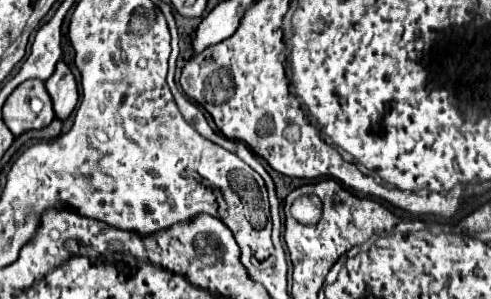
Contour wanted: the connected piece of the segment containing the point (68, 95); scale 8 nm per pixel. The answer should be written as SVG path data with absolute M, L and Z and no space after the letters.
M64 61L58 63L54 75L46 81L46 89L48 89L50 97L52 97L56 117L66 119L76 107L78 85L76 85L76 79L74 79L70 67Z

